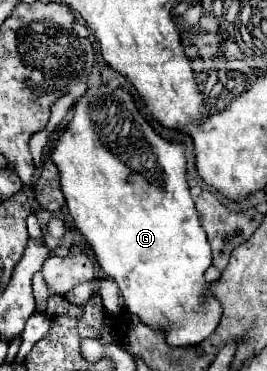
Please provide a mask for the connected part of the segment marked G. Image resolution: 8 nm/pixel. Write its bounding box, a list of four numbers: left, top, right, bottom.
[52,86,222,348]

